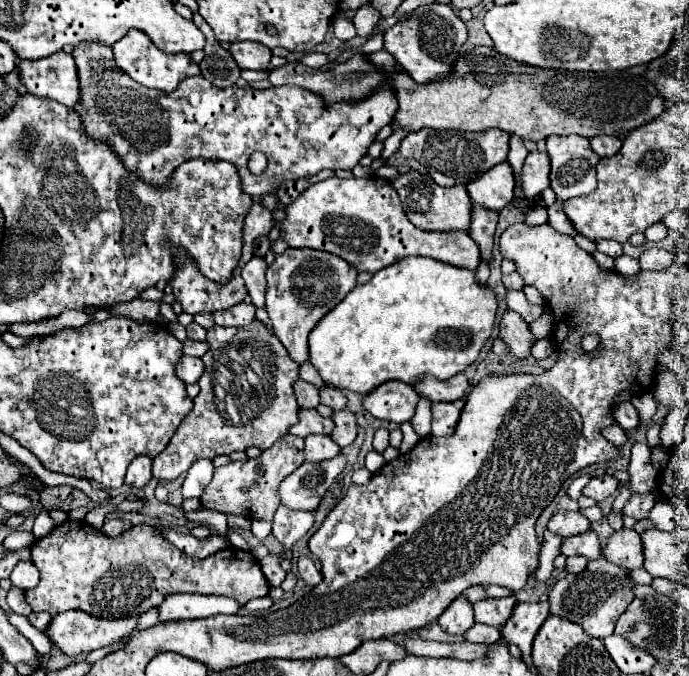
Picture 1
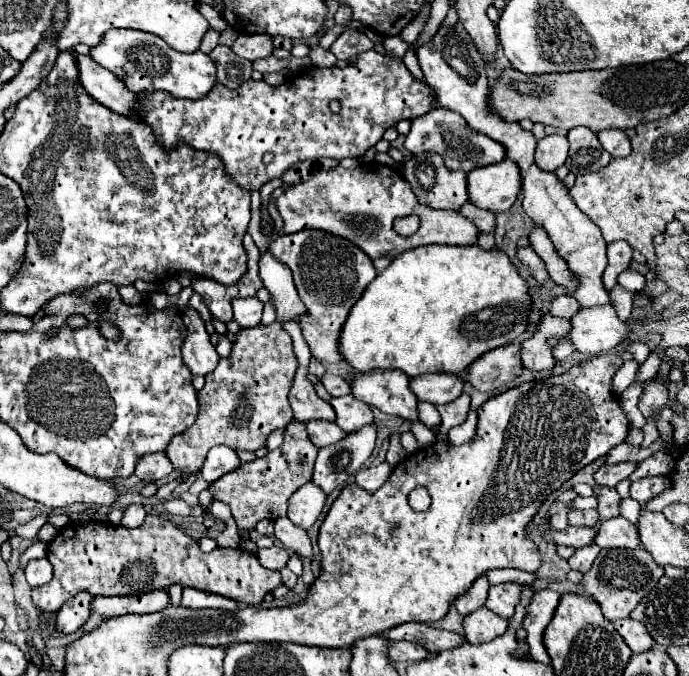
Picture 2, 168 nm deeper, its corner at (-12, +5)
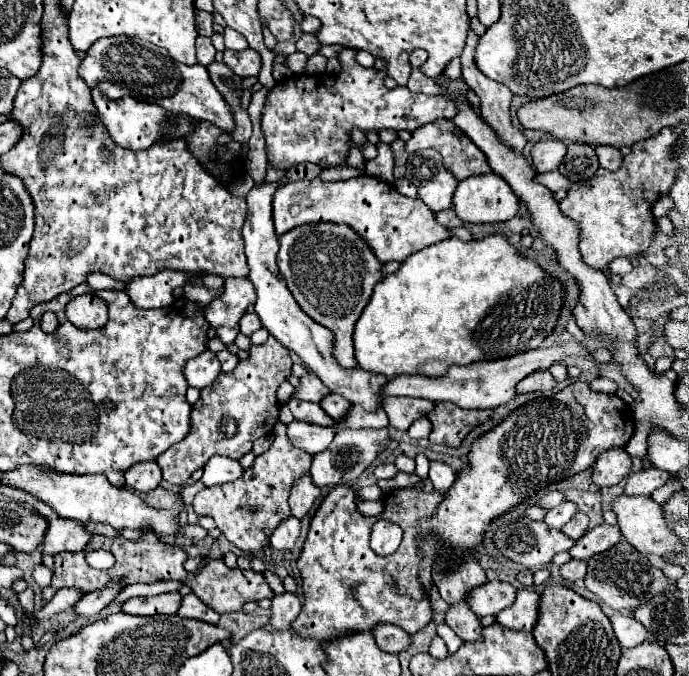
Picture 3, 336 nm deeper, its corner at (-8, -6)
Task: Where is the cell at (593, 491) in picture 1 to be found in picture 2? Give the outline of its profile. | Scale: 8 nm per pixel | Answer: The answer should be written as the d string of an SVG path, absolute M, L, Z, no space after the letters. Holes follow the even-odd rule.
M616 463L616 465L600 465L600 469L594 473L594 479L598 485L604 485L604 487L616 487L622 479L630 477L632 471L636 469L636 463Z

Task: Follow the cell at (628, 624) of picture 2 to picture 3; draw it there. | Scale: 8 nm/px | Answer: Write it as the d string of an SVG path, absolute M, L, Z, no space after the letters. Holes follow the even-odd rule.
M614 614L610 618L612 622L612 628L614 628L614 634L620 642L620 646L624 650L628 648L634 648L638 644L642 644L646 640L646 632L644 632L644 626L640 622L636 622L632 616L626 616L626 614Z

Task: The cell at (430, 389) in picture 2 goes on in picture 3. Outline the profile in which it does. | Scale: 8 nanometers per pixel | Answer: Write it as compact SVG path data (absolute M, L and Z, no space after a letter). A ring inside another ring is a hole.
M396 396L386 398L384 412L390 418L390 424L398 430L408 430L414 420L426 416L434 410L434 402L426 398L408 398L408 396Z

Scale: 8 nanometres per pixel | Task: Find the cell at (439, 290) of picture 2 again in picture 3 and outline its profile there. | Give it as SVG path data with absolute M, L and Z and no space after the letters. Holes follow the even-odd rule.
M492 234L474 242L448 238L442 244L428 246L408 256L394 274L376 284L374 294L354 328L356 362L358 368L388 378L400 374L438 378L454 364L496 360L538 348L554 330L560 306L562 286L546 276L534 260L518 256L516 248L510 246L502 234Z

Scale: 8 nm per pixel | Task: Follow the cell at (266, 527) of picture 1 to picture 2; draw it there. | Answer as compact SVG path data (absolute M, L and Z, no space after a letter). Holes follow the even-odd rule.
M280 517L274 521L274 537L296 555L308 557L308 559L312 557L312 545L310 545L308 533L298 525L292 525L288 517Z

